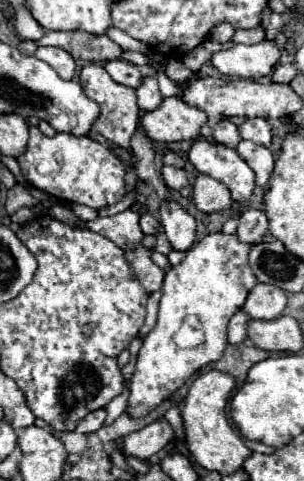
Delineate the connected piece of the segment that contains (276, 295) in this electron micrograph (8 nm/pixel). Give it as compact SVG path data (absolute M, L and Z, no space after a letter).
M257 283L243 305L251 319L277 319L287 305L287 293L279 287Z

